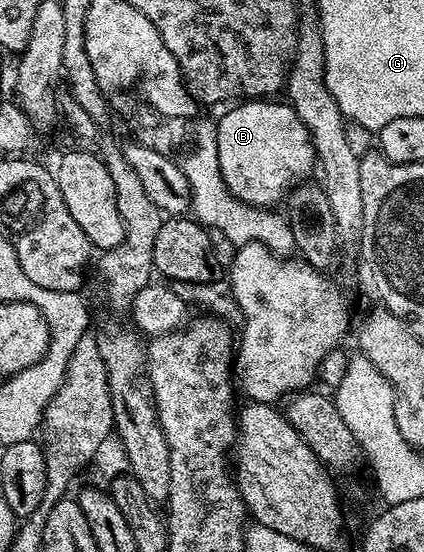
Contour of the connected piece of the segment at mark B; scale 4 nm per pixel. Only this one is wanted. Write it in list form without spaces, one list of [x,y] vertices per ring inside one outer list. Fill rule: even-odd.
[[[269,98],[237,102],[226,107],[221,120],[216,121],[221,177],[232,196],[244,204],[273,206],[315,168],[313,140],[307,126],[303,126],[292,104],[273,103],[277,102]]]

